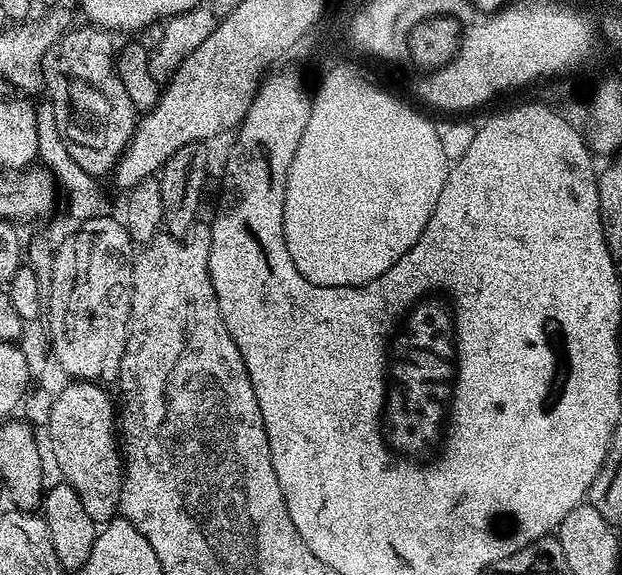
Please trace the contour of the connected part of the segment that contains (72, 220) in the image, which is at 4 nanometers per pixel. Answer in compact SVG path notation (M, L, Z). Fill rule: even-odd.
M48 101L42 102L35 108L37 113L37 149L39 162L55 178L55 182L62 187L66 193L66 211L56 219L51 218L48 222L48 228L41 233L30 245L34 251L47 251L53 253L58 251L64 240L72 236L82 228L83 223L88 220L98 219L100 216L109 212L108 201L97 184L99 183L95 176L85 173L76 161L72 160L71 154L68 153L67 146L64 145L60 137L60 131L56 126L55 109Z

